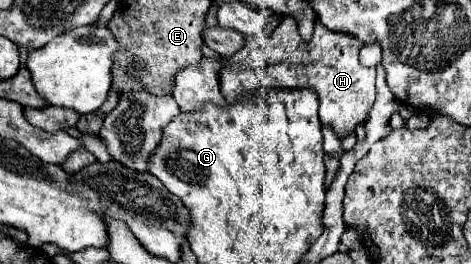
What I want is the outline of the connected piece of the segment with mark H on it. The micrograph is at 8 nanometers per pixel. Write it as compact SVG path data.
M280 17L278 27L264 43L250 43L250 37L246 37L244 47L226 59L220 71L220 91L228 103L234 103L238 97L252 95L260 89L312 87L320 99L320 121L332 125L334 131L344 137L368 117L376 95L376 69L360 63L358 53L362 47L364 43L356 41L356 37L348 37L348 33L330 33L330 29L320 25L320 19L316 19L312 41L304 41L296 23L290 17Z

